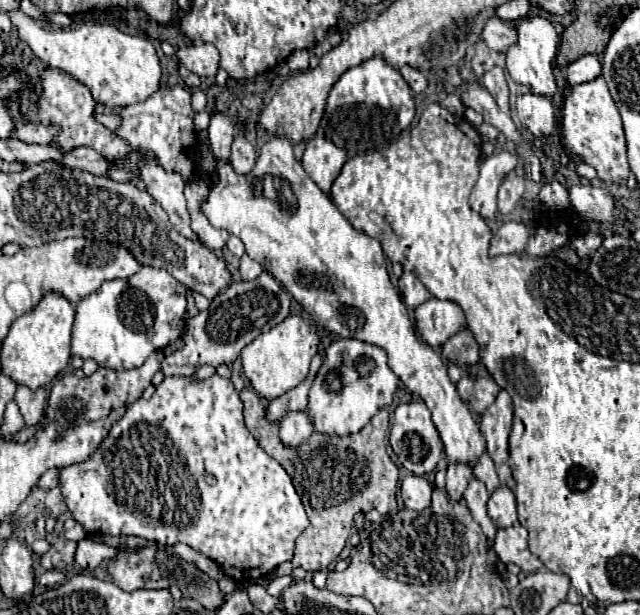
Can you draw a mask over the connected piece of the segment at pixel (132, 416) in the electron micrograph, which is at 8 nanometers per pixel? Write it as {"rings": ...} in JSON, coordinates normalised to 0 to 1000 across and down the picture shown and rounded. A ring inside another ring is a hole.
{"rings":[[[344,610],[325,616],[256,613],[234,649],[216,649],[197,665],[197,675],[178,688],[172,707],[138,750],[94,763],[94,792],[109,834],[138,867],[213,870],[247,886],[291,883],[338,912],[353,935],[369,938],[375,948],[378,941],[409,938],[438,915],[453,912],[459,880],[481,857],[481,841],[456,779],[391,707],[381,691],[375,646],[363,620]],[[222,685],[228,698],[228,730],[216,707],[216,688]],[[319,766],[338,776],[334,789],[319,782]]]}

